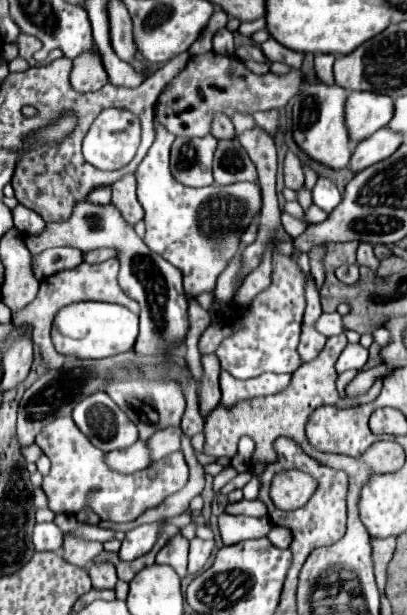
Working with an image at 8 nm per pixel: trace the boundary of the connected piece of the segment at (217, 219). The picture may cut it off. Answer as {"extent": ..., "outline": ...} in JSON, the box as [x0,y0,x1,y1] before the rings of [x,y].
{"extent":[135,122,261,320],"outline":[[[155,122],[155,142],[147,156],[135,170],[137,176],[137,198],[145,208],[145,244],[161,254],[167,262],[177,266],[183,274],[185,292],[197,298],[203,292],[213,294],[211,320],[229,316],[229,308],[215,298],[215,286],[221,272],[239,252],[241,234],[259,216],[261,210],[261,188],[257,182],[235,182],[227,186],[205,186],[191,188],[179,184],[169,170],[169,148],[175,140],[167,128]]]}

